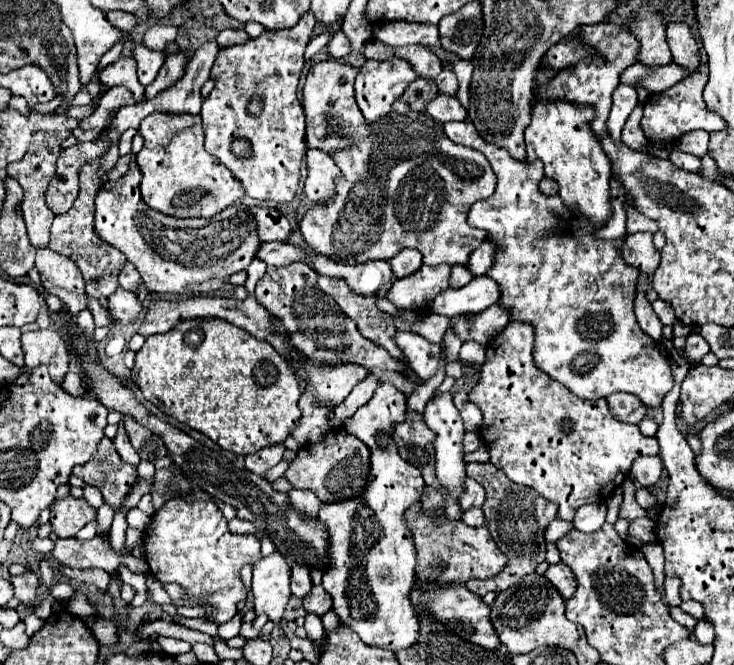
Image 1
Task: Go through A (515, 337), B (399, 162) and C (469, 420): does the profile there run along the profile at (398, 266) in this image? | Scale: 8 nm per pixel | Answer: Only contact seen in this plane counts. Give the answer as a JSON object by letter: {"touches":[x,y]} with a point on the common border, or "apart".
{"A":"apart","B":{"touches":[410,248]},"C":"apart"}

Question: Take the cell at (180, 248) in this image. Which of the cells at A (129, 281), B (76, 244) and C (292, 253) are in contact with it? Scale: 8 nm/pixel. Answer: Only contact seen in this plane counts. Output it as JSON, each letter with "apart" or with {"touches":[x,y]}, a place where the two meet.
{"A":{"touches":[136,270]},"B":{"touches":[98,234]},"C":{"touches":[255,250]}}

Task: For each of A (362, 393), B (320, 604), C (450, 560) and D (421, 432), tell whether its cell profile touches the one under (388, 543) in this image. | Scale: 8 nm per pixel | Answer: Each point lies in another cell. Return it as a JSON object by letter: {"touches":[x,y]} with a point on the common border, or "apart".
{"A":{"touches":[361,405]},"B":{"touches":[328,595]},"C":{"touches":[411,536]},"D":{"touches":[400,454]}}

